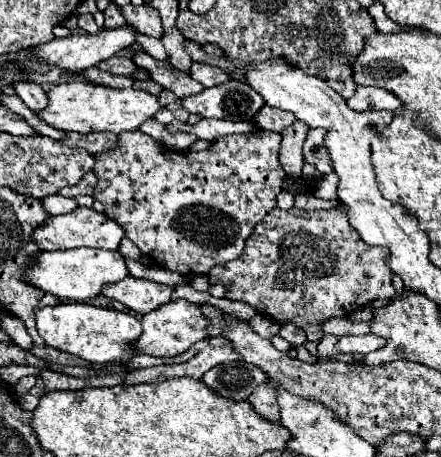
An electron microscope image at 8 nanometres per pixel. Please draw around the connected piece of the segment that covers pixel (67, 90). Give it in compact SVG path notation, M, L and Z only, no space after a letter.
M64 82L48 88L46 92L48 104L44 110L36 112L40 120L46 124L64 130L64 132L114 132L120 134L124 130L138 130L142 122L148 118L154 118L154 114L162 108L158 104L158 98L144 92L144 90L108 90L104 86L92 84L92 82Z

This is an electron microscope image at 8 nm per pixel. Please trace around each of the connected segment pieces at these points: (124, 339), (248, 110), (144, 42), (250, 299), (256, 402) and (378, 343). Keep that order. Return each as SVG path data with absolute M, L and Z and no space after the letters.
M62 302L58 306L46 306L34 310L36 330L44 338L48 346L54 346L56 350L62 350L72 356L80 356L86 362L106 364L112 360L128 360L136 356L138 352L128 346L128 342L134 342L140 336L140 320L126 312L116 312L110 308L96 308L88 304L78 302Z
M236 80L206 88L196 96L182 98L182 108L190 114L234 122L252 120L260 106L264 106L264 98L248 84L240 84Z
M136 34L136 42L138 42L138 46L142 46L142 50L146 52L146 54L150 54L152 58L156 58L156 60L162 60L162 62L166 62L168 60L168 52L164 50L164 46L162 46L162 42L158 40L158 38L148 38L148 36L144 36L144 34Z
M344 206L332 210L274 208L266 214L264 220L260 220L256 230L248 238L240 258L214 266L208 278L212 282L226 284L224 298L244 302L252 306L258 314L264 314L276 320L278 324L292 322L306 332L308 340L320 342L324 336L324 332L320 330L322 322L330 318L344 318L348 312L352 312L358 306L366 306L378 298L394 296L392 276L388 274L388 266L384 266L384 254L388 252L380 250L380 246L368 246L356 234L356 230L350 226L344 214Z
M266 382L264 386L258 386L250 396L248 402L252 404L252 408L266 420L270 422L278 422L280 420L280 408L276 404L276 390L272 392L270 384Z
M376 334L342 336L338 342L338 350L346 354L368 354L368 352L380 350L382 346L384 346L384 338L378 338Z

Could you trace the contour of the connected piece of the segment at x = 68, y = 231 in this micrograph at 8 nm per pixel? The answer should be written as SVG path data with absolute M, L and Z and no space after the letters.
M82 206L64 216L48 216L32 232L32 242L40 250L68 250L68 248L82 248L82 246L118 250L122 238L124 238L124 230L120 230L120 224L112 222L106 214L100 214L94 208L82 208Z

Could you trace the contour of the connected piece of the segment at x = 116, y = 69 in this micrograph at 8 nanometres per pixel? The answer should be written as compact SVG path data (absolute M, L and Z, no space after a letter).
M112 56L100 64L96 64L96 68L100 66L100 70L104 72L110 72L110 74L122 74L122 76L130 76L132 70L136 70L138 66L130 60L130 58L124 58L124 56Z

